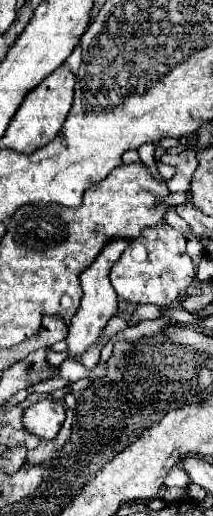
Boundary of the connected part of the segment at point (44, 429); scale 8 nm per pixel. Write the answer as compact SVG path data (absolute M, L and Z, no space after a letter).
M44 397L24 411L22 425L30 435L36 435L40 439L54 439L64 423L64 417L66 415L62 401Z

